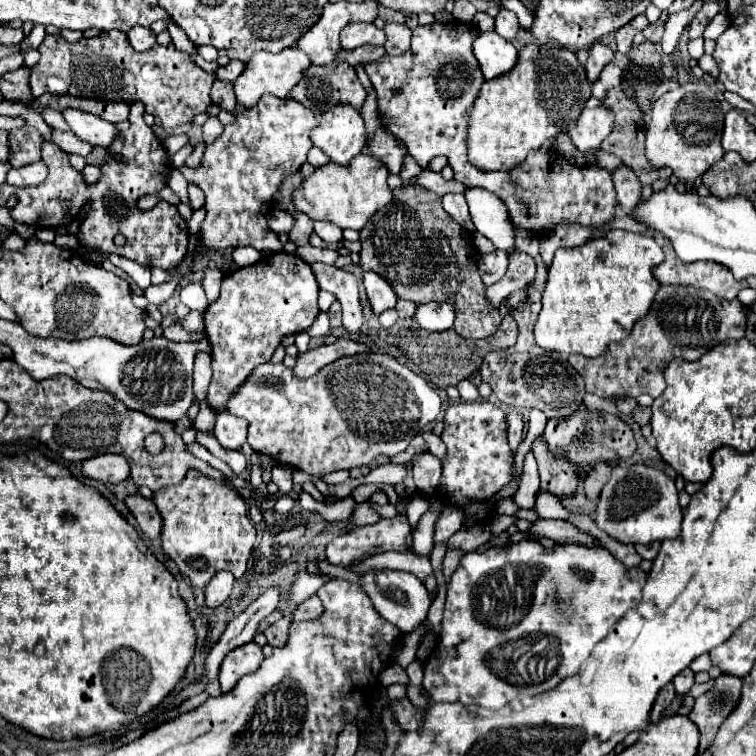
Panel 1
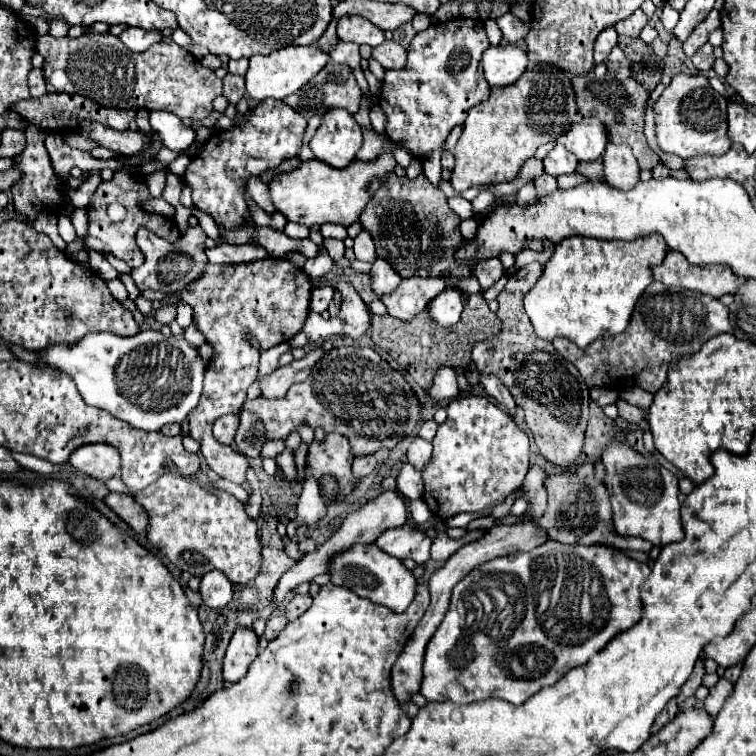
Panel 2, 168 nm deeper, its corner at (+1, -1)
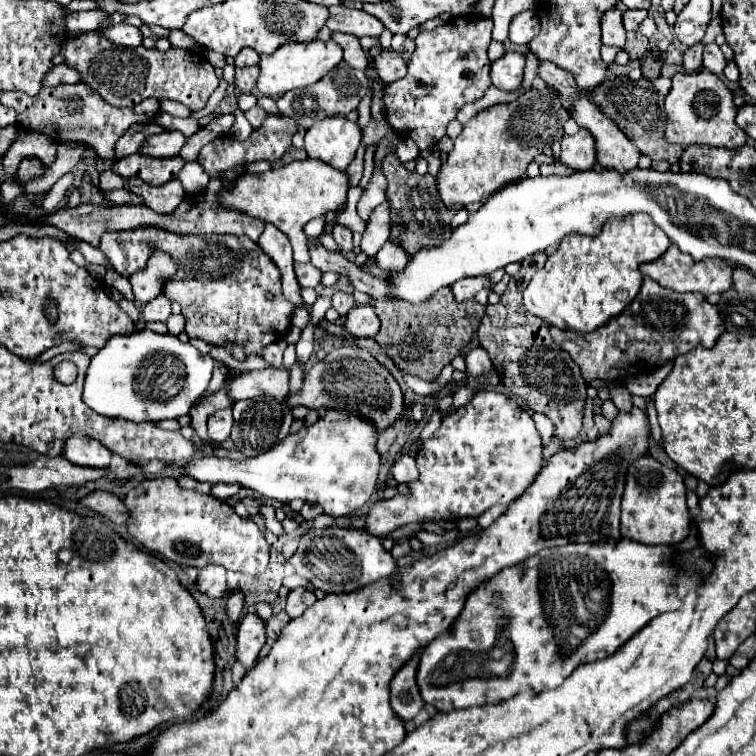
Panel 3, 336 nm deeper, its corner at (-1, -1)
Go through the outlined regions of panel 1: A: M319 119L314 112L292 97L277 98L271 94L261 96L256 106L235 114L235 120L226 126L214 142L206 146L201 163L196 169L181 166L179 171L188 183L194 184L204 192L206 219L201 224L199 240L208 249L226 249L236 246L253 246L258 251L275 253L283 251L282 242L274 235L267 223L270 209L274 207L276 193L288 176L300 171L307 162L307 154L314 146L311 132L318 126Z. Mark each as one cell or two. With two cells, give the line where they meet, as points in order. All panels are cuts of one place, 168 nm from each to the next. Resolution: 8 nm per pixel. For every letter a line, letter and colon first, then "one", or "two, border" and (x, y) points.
A: one

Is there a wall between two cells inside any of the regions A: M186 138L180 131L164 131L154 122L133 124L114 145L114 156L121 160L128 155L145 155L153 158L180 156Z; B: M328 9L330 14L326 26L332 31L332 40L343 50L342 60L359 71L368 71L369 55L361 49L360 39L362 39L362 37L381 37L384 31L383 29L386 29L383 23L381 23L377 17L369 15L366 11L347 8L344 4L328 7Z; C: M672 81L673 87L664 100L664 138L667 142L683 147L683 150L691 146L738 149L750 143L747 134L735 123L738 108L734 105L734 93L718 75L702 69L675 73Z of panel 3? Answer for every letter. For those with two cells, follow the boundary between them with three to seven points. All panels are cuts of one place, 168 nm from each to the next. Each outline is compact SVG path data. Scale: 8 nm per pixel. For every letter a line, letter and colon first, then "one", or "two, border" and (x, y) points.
A: two, border (164, 131), (150, 134), (138, 146), (138, 152)
B: two, border (332, 32), (339, 31), (351, 34), (359, 40)
C: one

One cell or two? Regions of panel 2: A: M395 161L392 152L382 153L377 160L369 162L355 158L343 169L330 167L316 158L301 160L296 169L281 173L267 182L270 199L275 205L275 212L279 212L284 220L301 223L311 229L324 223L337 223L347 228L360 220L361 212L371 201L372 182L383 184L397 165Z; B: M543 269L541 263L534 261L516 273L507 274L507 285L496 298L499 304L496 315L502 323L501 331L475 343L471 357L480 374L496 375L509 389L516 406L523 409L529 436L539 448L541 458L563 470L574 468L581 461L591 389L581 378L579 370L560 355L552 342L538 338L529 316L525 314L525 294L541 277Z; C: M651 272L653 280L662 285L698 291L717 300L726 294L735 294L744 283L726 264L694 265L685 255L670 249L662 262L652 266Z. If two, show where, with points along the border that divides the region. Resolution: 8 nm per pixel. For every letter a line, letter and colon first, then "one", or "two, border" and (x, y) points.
A: one
B: one
C: one

